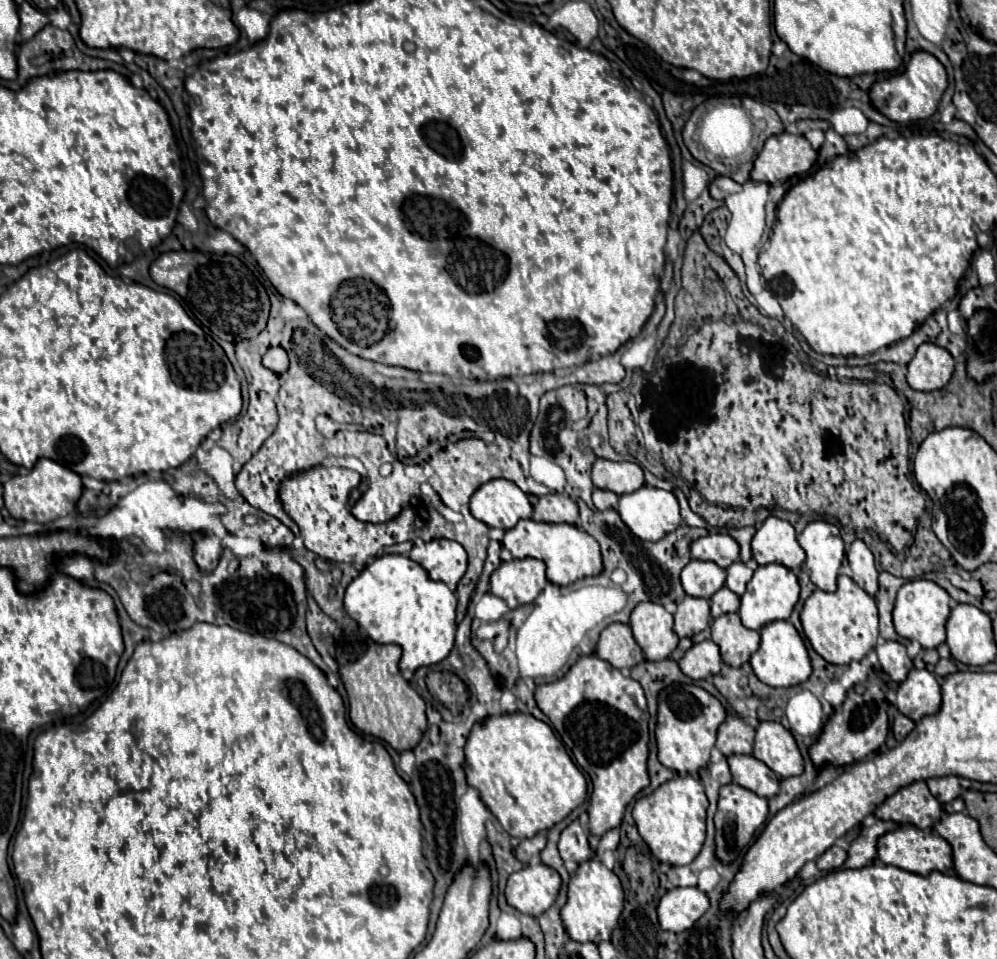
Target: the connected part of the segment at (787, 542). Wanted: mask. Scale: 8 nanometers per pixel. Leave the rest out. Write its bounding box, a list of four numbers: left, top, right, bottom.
[752,517,804,569]

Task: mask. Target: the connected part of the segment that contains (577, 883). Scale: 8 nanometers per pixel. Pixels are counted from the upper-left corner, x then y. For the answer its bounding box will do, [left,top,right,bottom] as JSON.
[560,859,624,943]

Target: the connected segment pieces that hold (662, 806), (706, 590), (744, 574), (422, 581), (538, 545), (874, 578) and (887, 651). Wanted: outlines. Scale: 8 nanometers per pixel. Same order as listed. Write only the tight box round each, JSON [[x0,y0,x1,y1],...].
[[632,777,708,865],[680,559,724,599],[726,561,752,595],[344,555,456,671],[502,519,602,587],[848,539,878,595],[876,641,914,683]]

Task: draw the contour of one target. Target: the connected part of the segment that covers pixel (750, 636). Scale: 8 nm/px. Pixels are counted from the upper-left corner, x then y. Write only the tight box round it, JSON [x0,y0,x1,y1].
[712,613,760,667]

